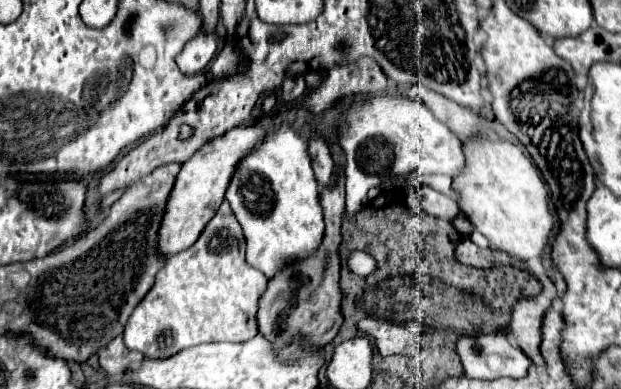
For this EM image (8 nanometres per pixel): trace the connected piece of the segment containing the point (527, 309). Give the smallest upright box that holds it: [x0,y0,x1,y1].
[510,276,558,366]

